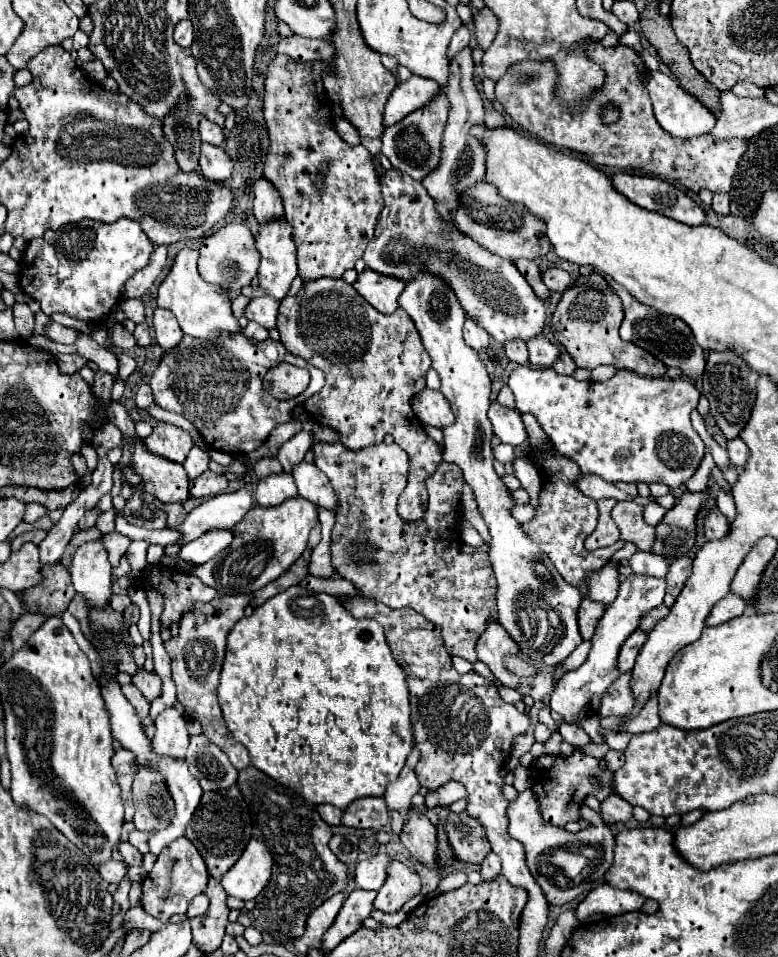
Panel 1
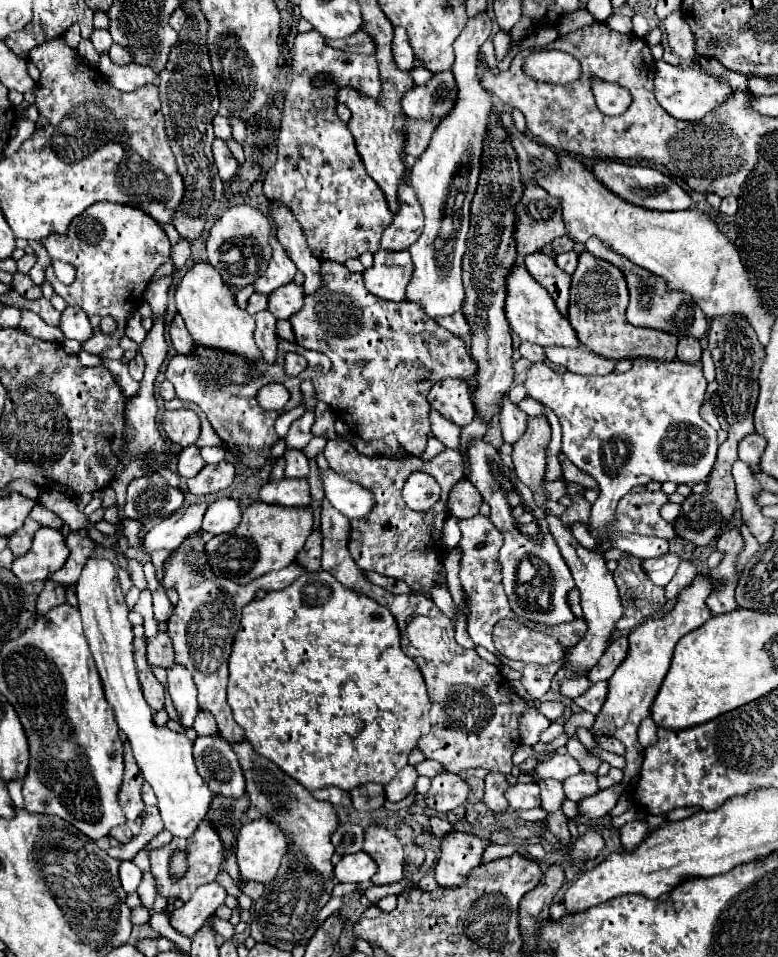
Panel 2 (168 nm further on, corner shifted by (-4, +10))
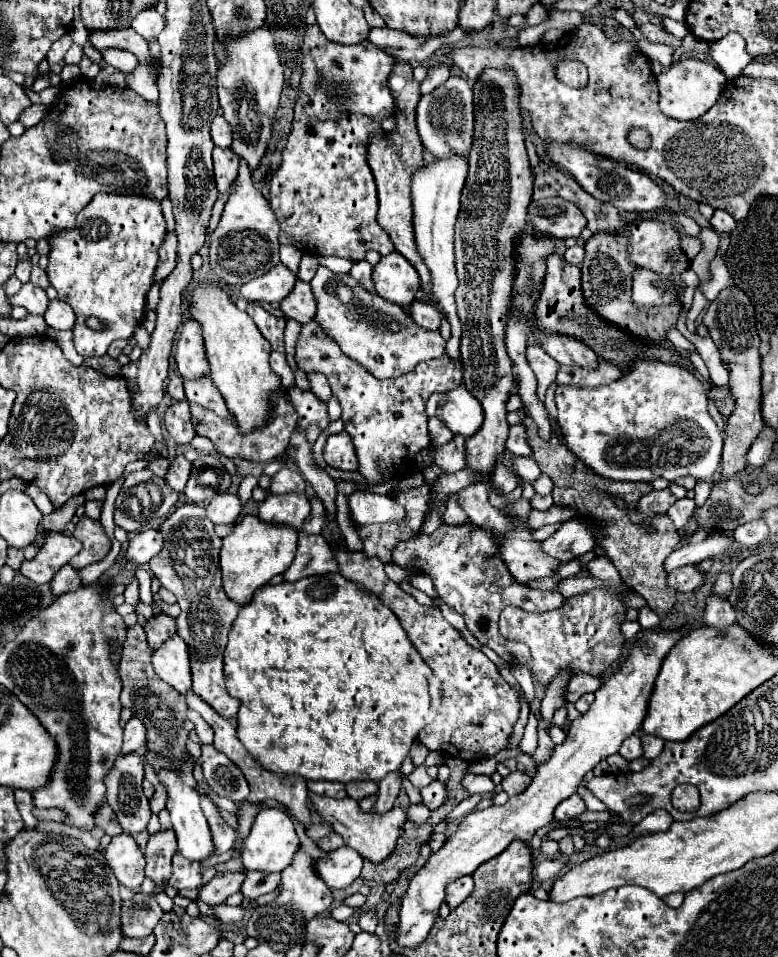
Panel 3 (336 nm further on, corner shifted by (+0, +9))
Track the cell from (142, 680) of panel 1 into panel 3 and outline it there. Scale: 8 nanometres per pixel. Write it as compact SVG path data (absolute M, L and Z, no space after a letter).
M154 615L152 619L148 619L148 625L146 625L146 639L148 639L148 645L152 651L156 651L166 639L170 639L172 635L176 635L176 623L174 623L174 617L168 617L168 615Z

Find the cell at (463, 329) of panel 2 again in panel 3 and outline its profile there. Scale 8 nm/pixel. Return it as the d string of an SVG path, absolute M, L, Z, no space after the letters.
M412 303L410 313L412 313L412 319L428 331L438 331L440 321L444 319L444 313L440 311L440 307L430 305L430 303Z

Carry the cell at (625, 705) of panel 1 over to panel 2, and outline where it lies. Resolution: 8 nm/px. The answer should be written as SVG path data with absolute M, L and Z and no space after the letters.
M598 682L598 684L590 686L584 694L580 694L580 698L574 698L574 704L586 712L598 714L602 704L604 704L606 692L608 692L608 682Z

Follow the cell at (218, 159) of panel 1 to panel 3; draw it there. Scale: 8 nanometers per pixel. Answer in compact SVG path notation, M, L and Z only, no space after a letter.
M214 147L212 159L214 159L214 179L218 185L218 191L224 193L238 175L238 155L232 153L232 149Z

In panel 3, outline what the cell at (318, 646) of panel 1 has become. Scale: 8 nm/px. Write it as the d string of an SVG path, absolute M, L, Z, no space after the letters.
M336 573L312 575L300 579L296 583L278 583L278 585L264 585L254 591L248 605L244 605L238 613L236 623L228 635L228 645L224 651L224 675L226 675L226 689L232 697L240 699L238 711L238 739L246 747L246 751L268 771L278 775L298 775L304 779L314 781L380 781L386 773L398 771L404 757L410 751L410 745L416 741L420 729L426 727L426 715L430 709L436 709L440 703L440 681L432 675L430 667L420 659L420 653L412 649L410 639L406 637L400 621L396 615L378 601L376 595L360 589L354 583L348 583L344 577Z

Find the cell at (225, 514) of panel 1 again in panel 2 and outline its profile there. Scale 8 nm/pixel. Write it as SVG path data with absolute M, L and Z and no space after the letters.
M192 504L188 508L178 510L176 514L164 518L160 524L156 524L142 542L142 548L152 554L156 550L168 550L172 552L174 548L178 548L188 534L196 532L200 528L200 522L204 518L208 504Z

